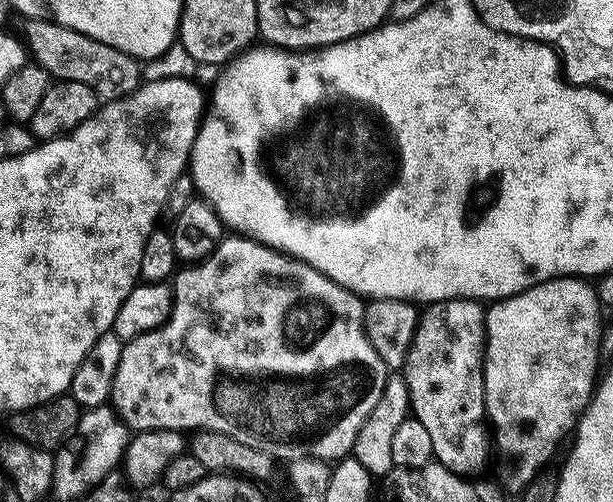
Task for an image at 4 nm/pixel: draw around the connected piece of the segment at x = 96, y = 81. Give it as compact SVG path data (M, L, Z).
M30 19L25 28L28 51L34 61L43 67L54 79L83 83L94 91L102 101L115 101L131 94L142 83L138 59L127 53L101 44L84 33L57 25L50 19Z

